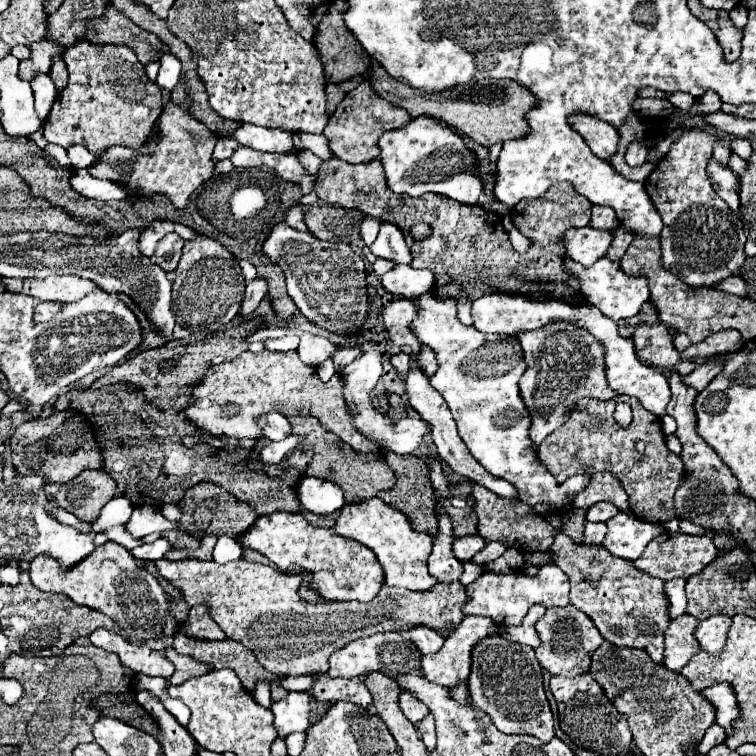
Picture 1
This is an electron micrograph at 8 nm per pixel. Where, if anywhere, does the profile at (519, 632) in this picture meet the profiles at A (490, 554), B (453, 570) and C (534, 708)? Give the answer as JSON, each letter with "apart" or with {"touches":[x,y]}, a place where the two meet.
{"A":"apart","B":"apart","C":{"touches":[516,641]}}

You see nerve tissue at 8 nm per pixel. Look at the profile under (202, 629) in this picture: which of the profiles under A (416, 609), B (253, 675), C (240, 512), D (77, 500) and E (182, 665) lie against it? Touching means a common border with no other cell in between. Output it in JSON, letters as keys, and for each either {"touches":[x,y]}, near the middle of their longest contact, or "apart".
{"A":{"touches":[211,618]},"B":{"touches":[198,639]},"C":"apart","D":"apart","E":"apart"}

